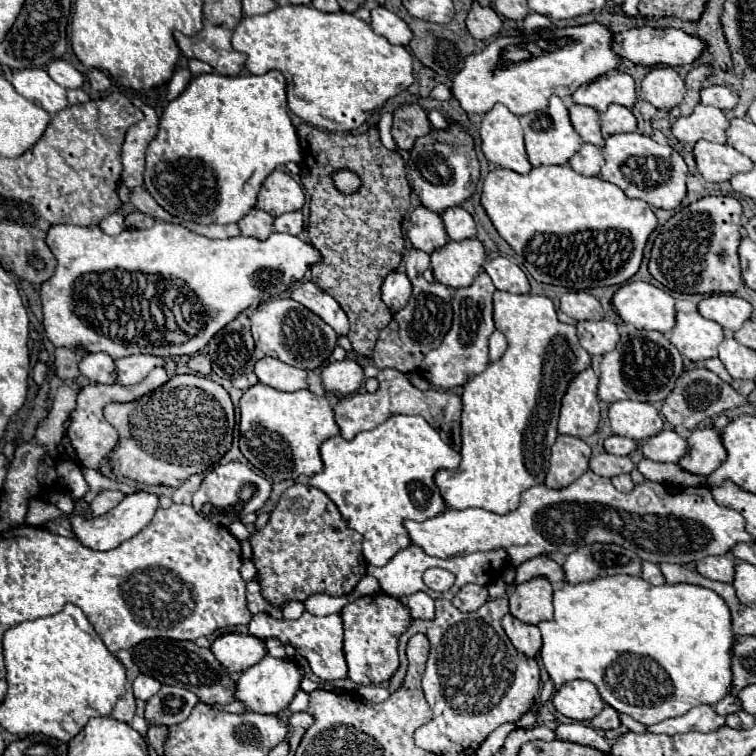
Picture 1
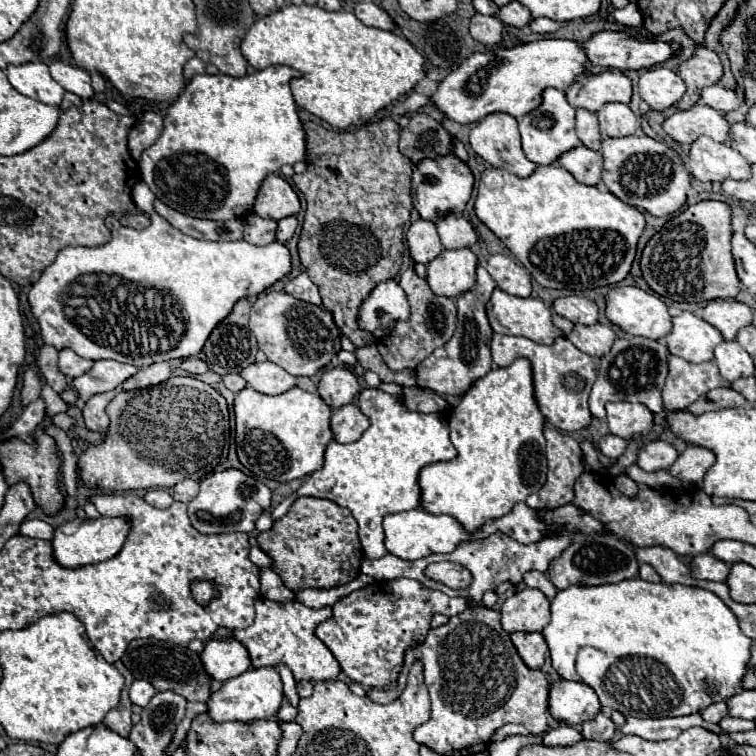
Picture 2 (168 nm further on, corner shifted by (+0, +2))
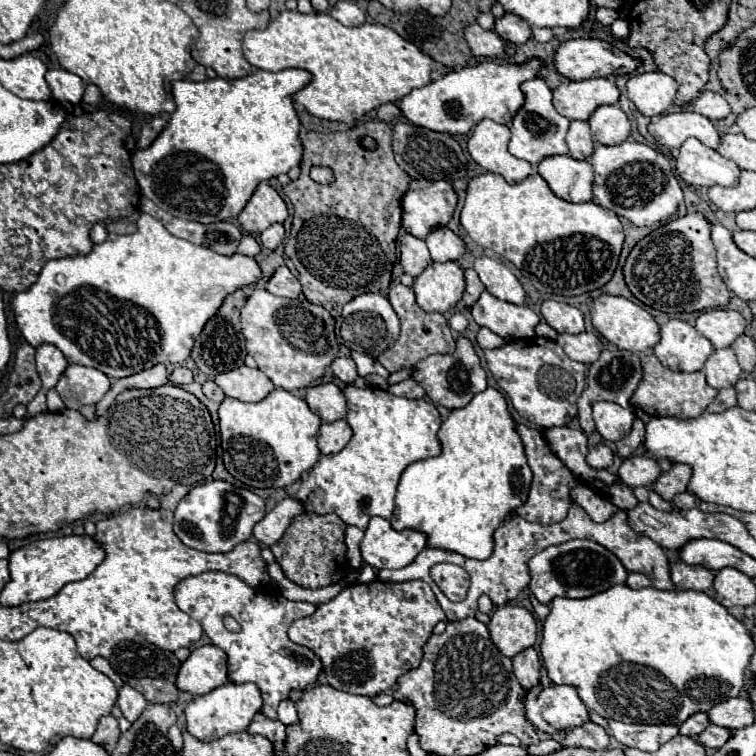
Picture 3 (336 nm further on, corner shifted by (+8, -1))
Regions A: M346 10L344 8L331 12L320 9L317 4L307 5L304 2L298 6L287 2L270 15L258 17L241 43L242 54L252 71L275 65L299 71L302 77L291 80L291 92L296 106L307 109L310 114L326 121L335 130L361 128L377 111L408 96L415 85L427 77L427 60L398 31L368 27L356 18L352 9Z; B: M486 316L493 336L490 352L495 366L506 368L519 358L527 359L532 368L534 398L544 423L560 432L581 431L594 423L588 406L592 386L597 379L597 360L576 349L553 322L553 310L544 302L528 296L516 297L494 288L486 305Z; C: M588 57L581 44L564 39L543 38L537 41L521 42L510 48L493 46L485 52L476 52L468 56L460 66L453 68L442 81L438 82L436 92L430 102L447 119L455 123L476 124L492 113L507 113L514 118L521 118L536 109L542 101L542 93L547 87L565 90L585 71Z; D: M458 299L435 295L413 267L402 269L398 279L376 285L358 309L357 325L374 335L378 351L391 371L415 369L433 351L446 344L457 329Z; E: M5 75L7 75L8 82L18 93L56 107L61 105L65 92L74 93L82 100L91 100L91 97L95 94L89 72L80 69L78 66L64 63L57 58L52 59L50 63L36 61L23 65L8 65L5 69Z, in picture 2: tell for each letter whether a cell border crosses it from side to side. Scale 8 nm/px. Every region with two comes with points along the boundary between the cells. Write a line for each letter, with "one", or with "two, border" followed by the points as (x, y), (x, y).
A: one
B: two, border (493, 334), (520, 335), (543, 344), (550, 344), (558, 336), (563, 336)
C: one
D: two, border (397, 279), (407, 298), (409, 316), (403, 321), (398, 321), (389, 335), (376, 341)
E: two, border (49, 63), (49, 74), (65, 91)

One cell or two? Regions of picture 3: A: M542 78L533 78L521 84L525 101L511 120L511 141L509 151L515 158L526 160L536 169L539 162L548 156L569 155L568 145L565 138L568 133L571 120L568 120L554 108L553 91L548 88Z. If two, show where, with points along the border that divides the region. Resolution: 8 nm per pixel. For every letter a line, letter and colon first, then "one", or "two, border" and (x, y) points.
A: one

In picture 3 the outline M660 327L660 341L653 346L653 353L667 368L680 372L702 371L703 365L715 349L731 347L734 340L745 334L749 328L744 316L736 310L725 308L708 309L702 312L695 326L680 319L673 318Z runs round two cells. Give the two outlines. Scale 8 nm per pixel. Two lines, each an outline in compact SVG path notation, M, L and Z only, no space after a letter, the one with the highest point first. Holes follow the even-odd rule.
M708 309L696 320L696 330L708 338L715 349L731 347L734 340L749 328L744 316L736 310Z
M673 318L660 327L660 341L653 346L653 353L667 368L680 372L696 372L702 371L703 365L711 356L710 352L714 352L715 348L712 342L702 336L695 326L680 319Z

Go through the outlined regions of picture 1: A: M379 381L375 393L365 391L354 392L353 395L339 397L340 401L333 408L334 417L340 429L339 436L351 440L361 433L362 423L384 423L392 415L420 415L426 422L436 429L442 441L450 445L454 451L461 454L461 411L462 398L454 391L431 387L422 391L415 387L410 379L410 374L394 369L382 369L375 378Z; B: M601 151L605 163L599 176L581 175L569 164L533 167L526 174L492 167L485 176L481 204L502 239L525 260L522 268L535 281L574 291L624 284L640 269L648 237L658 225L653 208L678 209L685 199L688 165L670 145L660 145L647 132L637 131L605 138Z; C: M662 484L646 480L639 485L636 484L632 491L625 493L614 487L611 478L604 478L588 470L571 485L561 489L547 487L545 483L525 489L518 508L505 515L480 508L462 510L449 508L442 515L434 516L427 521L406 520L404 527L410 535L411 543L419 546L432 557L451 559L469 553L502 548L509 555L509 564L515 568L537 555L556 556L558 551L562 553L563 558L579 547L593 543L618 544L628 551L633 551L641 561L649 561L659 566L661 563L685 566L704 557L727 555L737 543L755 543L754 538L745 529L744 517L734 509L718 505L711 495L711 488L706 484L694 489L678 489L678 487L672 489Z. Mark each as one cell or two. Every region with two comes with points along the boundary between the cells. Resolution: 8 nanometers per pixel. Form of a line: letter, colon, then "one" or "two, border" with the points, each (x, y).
A: one
B: two, border (598, 176), (617, 184), (630, 197), (642, 198), (652, 208)
C: one

